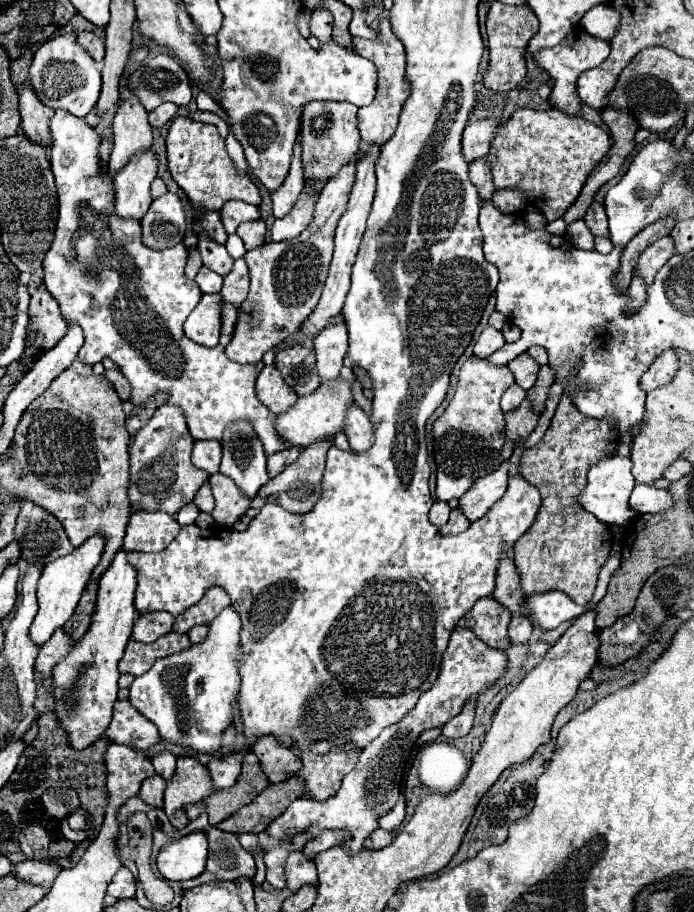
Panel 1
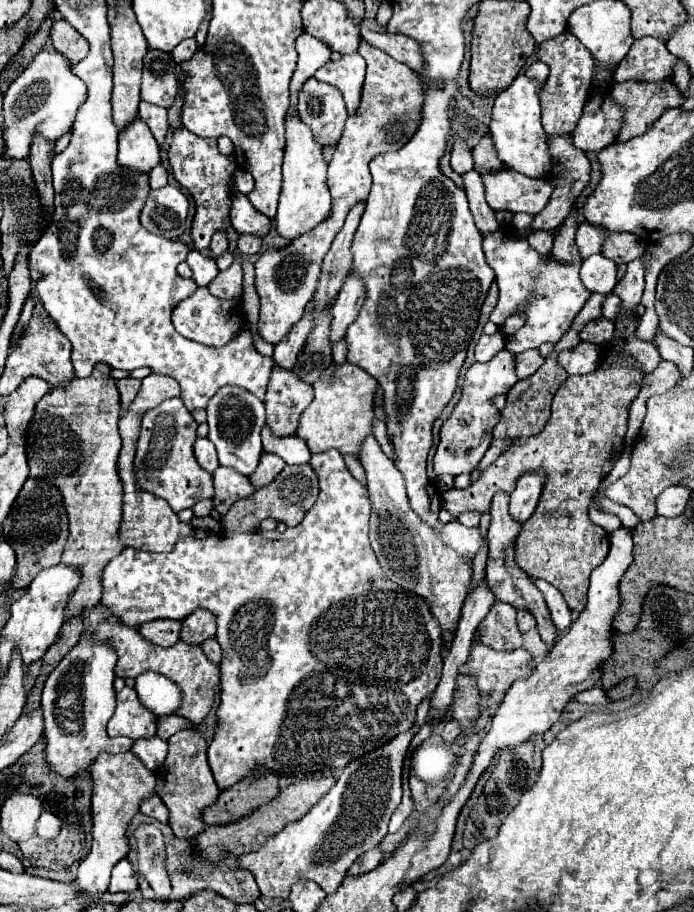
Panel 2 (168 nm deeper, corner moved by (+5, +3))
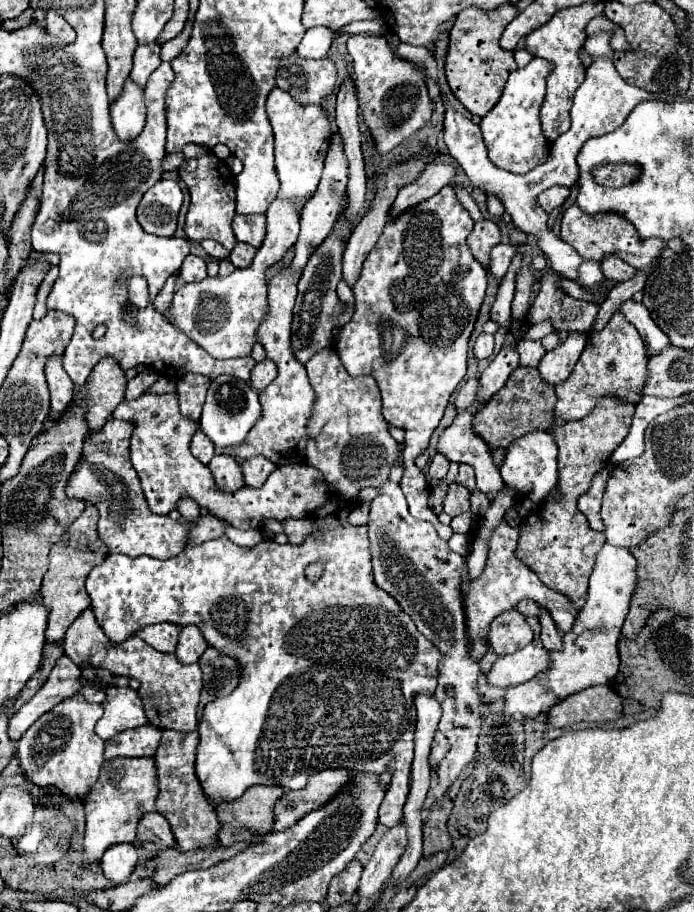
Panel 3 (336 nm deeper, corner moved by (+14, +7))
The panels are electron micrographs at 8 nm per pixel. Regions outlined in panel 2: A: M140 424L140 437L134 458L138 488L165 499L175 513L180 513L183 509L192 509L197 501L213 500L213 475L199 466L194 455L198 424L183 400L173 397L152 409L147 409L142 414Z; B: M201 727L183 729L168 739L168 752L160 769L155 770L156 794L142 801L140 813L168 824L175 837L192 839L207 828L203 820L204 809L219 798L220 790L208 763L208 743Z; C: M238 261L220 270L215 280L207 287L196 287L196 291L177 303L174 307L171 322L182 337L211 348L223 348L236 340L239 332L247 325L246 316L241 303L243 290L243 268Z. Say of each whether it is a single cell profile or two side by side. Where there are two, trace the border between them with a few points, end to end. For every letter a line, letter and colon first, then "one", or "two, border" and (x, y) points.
A: one
B: two, border (155, 794), (168, 811), (168, 824)
C: two, border (207, 287), (214, 296), (221, 298), (231, 298), (238, 294), (240, 295)

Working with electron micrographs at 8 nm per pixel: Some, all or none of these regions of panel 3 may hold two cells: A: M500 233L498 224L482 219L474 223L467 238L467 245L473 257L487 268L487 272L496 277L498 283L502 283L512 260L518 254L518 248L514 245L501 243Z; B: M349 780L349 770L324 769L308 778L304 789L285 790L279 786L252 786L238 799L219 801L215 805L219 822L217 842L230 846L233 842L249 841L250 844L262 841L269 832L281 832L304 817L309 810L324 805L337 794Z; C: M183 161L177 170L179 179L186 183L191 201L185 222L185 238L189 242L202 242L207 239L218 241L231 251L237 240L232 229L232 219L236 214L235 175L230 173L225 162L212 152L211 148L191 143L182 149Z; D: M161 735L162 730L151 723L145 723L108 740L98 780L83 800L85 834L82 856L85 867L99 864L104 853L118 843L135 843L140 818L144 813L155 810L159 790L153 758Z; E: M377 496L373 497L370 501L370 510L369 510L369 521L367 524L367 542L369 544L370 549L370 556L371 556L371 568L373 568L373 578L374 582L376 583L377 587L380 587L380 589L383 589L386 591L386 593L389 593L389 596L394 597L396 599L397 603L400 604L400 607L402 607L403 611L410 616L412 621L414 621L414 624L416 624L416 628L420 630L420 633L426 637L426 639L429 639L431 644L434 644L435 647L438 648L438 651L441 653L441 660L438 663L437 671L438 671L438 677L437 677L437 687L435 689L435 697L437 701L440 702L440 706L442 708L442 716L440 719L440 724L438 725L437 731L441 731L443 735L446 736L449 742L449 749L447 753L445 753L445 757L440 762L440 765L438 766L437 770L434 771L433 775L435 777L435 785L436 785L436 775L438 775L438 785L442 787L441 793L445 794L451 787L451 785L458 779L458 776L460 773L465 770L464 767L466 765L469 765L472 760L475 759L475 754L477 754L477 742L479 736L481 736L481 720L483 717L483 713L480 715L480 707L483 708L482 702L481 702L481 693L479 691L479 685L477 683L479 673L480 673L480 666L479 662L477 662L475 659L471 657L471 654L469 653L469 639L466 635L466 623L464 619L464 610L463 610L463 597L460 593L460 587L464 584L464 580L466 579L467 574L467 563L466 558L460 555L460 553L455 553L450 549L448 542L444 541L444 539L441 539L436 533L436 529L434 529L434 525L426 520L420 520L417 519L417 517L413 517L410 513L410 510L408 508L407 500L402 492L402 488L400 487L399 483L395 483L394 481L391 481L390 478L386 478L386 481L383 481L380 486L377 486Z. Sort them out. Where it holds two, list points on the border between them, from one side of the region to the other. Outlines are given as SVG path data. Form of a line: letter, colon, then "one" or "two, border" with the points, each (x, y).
A: two, border (500, 242), (496, 243), (489, 251), (487, 267)
B: two, border (285, 790), (274, 803), (272, 823), (269, 826), (270, 830)
C: one
D: two, border (152, 758), (150, 756), (116, 756), (105, 759)
E: one

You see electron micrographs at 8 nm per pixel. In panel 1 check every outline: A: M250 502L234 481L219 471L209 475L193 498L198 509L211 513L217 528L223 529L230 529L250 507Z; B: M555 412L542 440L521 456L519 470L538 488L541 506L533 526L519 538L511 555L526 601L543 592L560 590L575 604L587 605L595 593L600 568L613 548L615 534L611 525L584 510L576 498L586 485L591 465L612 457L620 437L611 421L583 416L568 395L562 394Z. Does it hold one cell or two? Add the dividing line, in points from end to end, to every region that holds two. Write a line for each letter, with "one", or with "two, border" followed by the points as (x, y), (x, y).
A: two, border (206, 481), (209, 483), (214, 499), (211, 513)
B: one

